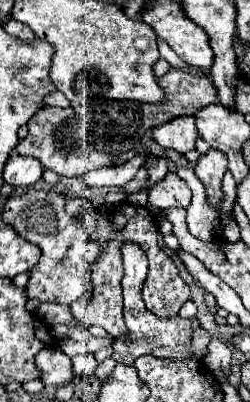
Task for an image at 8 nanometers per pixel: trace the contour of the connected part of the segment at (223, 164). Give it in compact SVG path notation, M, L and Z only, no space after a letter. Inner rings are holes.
M208 150L206 154L200 156L200 160L194 166L194 174L200 178L200 182L204 184L206 190L206 202L220 212L222 210L222 200L224 200L224 192L222 192L222 174L228 168L228 160L224 158L224 154L220 150Z

